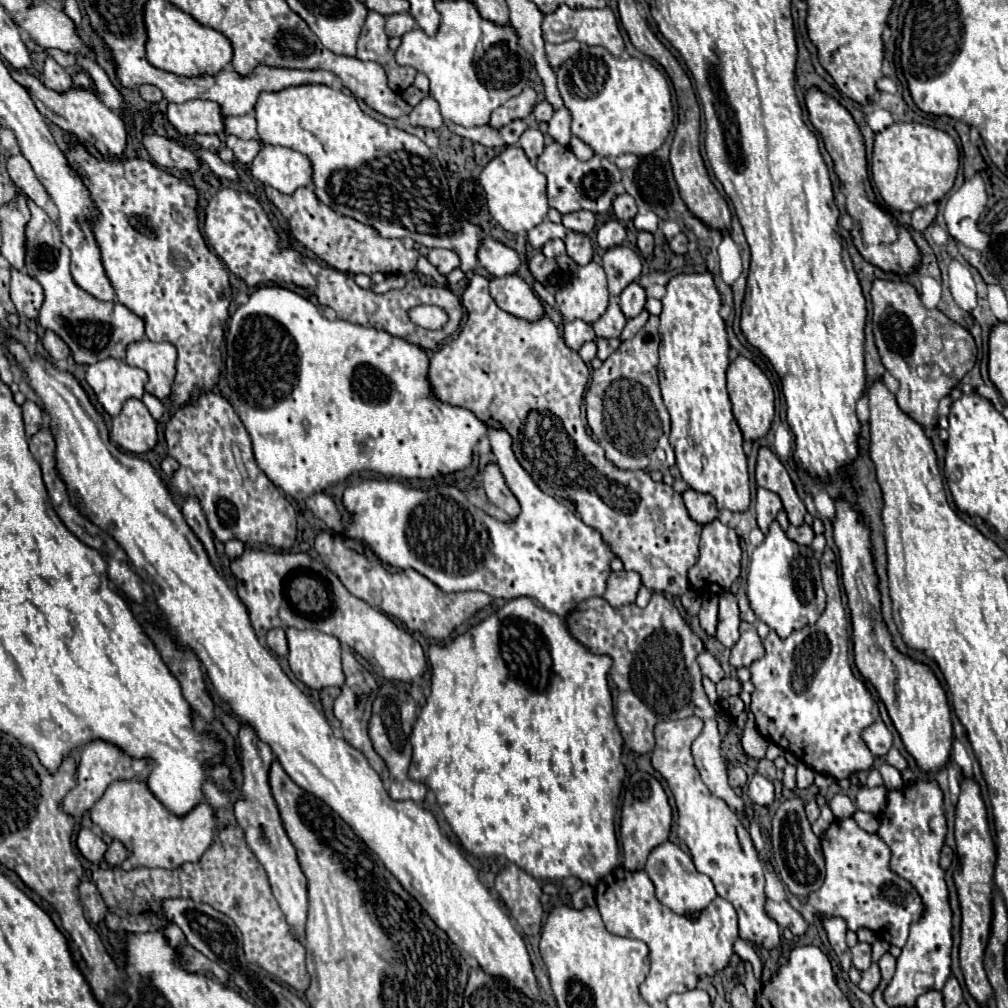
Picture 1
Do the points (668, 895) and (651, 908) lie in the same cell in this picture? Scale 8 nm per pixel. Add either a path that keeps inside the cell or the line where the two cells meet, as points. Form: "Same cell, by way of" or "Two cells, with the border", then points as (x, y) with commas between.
Two cells, with the border (645, 869), (646, 874), (650, 876), (650, 880), (652, 880), (656, 887), (656, 898), (676, 914), (697, 916), (717, 896)

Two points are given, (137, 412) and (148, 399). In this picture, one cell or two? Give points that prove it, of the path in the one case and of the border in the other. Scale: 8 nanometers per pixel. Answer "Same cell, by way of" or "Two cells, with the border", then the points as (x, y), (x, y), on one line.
Two cells, with the border (142, 399), (142, 402), (146, 405), (146, 408), (148, 408), (148, 410), (150, 411), (150, 414), (157, 421)

